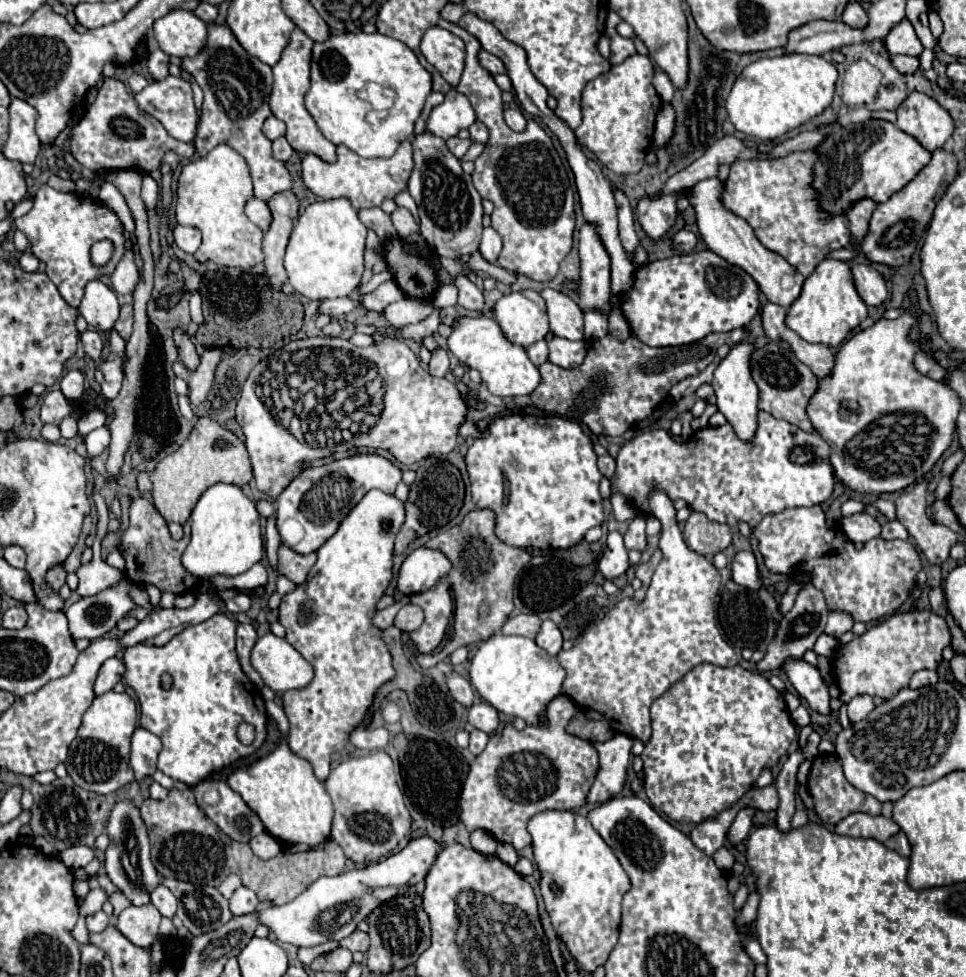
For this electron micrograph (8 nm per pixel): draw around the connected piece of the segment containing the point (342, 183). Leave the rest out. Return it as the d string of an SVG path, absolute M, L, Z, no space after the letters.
M402 141L400 147L392 157L378 157L378 159L364 159L354 151L346 149L344 145L336 147L338 161L326 163L316 155L306 155L302 159L302 179L304 185L320 199L338 199L346 197L354 209L364 207L378 207L386 197L396 197L400 191L406 189L408 177L412 173L412 145L410 141Z

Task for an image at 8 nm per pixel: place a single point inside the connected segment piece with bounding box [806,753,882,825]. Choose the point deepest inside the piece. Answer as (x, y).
(834, 798)

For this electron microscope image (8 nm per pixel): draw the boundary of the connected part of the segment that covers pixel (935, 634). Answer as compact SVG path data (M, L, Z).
M908 611L904 615L894 613L888 619L884 619L882 623L874 625L872 629L868 629L864 635L854 637L848 645L842 645L834 657L834 669L836 669L836 677L838 677L838 685L840 685L840 701L848 703L852 697L866 693L872 697L882 697L882 699L890 699L894 697L900 689L908 687L910 677L920 671L920 669L936 669L938 663L942 661L942 649L950 645L950 629L946 625L946 621L932 613L932 611Z

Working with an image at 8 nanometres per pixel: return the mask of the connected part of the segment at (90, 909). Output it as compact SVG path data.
M102 887L90 889L90 893L86 895L84 903L80 905L80 915L86 917L86 915L90 915L90 913L94 913L94 911L100 911L106 899L108 899L108 895L106 895L106 891L104 891Z

